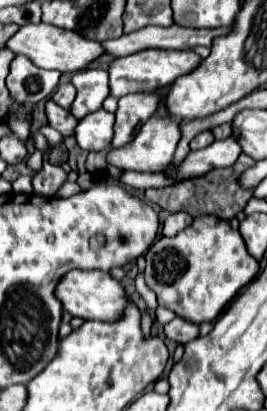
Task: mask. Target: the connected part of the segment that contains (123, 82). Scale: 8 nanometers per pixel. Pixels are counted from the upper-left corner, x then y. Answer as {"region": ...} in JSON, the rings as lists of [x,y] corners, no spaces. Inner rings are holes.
{"region":[[[146,49],[126,57],[118,57],[110,63],[110,95],[124,97],[136,91],[156,91],[160,87],[172,85],[180,75],[190,73],[200,63],[200,57],[194,51],[164,51],[164,49]]]}

